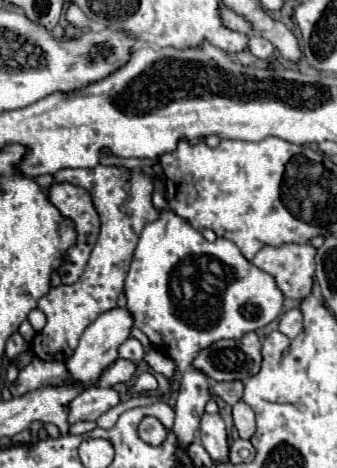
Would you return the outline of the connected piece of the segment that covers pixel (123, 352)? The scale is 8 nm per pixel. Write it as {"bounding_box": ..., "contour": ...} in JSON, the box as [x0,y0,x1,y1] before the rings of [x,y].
{"bounding_box":[119,337,145,363],"contour":[[[129,337],[129,339],[119,347],[119,357],[121,357],[121,359],[127,359],[127,361],[131,361],[131,363],[139,363],[139,361],[143,359],[143,353],[145,353],[143,345],[141,345],[137,339],[133,339],[133,337]]]}

